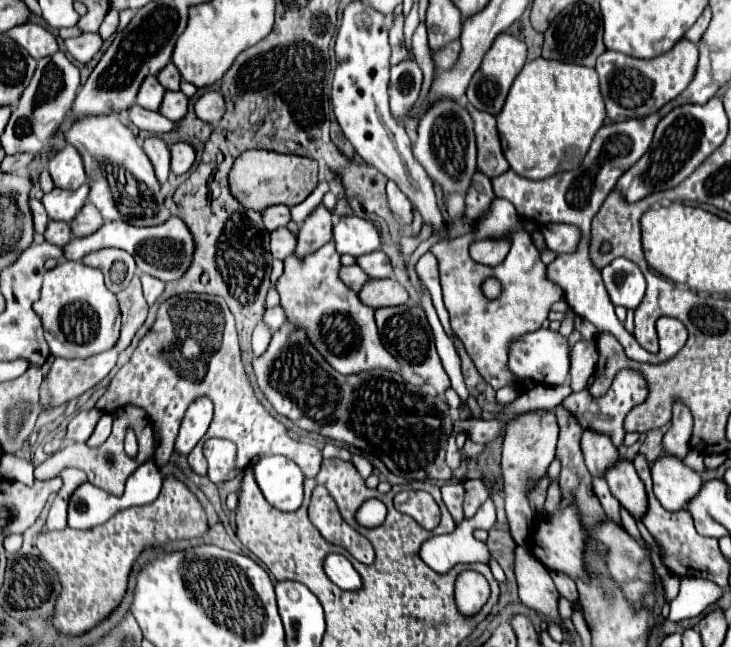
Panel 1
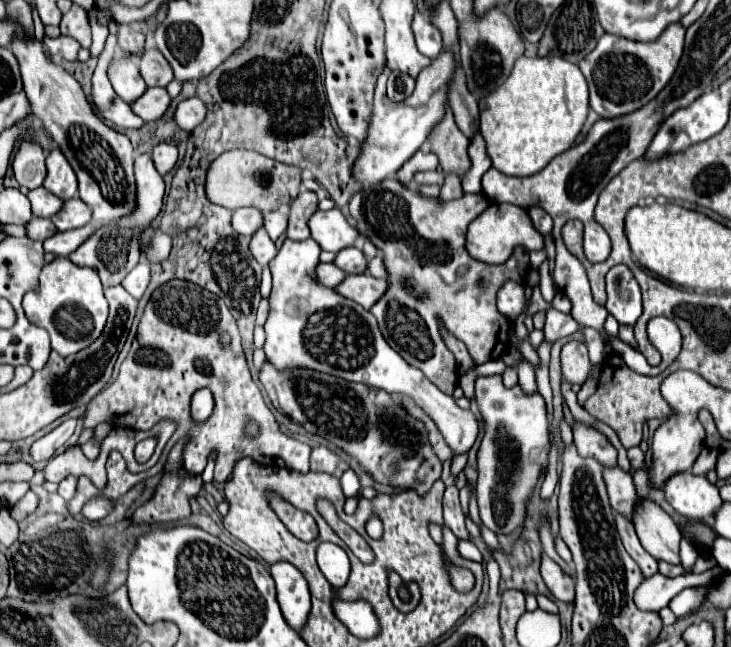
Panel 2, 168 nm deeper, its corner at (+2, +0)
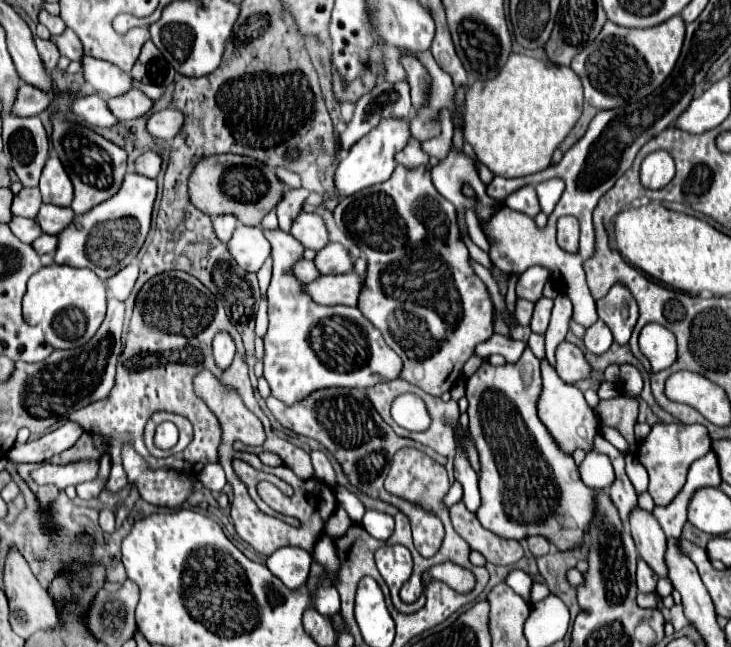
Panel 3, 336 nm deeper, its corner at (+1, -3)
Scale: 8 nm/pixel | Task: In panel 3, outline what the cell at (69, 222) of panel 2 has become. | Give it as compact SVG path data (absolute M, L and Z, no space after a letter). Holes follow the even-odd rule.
M42 205L40 213L36 215L40 229L48 235L58 235L72 219L74 219L72 209L64 209L64 207L56 207L56 205Z

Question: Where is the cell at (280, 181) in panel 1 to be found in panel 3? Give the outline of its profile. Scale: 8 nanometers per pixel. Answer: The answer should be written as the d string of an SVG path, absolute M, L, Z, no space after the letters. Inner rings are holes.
M212 155L200 159L190 177L188 177L188 195L192 199L192 205L200 209L202 213L208 213L210 217L230 213L240 223L258 227L262 217L276 207L276 203L282 199L284 187L274 175L272 169L266 169L260 165L260 161L254 161L244 155Z

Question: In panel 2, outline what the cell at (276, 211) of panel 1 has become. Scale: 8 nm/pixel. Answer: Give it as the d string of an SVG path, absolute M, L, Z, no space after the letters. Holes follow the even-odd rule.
M237 208L233 212L233 228L239 234L251 236L255 230L263 228L263 214L255 208Z

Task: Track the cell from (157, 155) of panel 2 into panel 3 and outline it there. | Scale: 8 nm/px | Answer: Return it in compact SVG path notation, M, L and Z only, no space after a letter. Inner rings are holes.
M146 151L142 153L136 163L134 163L134 171L144 175L144 177L150 177L150 179L156 179L156 175L160 173L160 165L162 165L162 159L156 151Z

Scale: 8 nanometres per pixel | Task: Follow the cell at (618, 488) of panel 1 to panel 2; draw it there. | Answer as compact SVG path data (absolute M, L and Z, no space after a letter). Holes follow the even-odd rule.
M643 498L643 510L635 514L635 532L641 546L657 560L679 564L679 542L681 532L675 520L653 500Z

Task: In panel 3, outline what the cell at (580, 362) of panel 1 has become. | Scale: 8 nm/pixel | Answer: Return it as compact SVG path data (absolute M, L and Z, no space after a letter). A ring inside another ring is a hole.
M562 341L556 347L556 365L554 365L554 369L566 383L576 383L576 381L586 379L590 375L590 365L584 359L584 353L568 341Z

